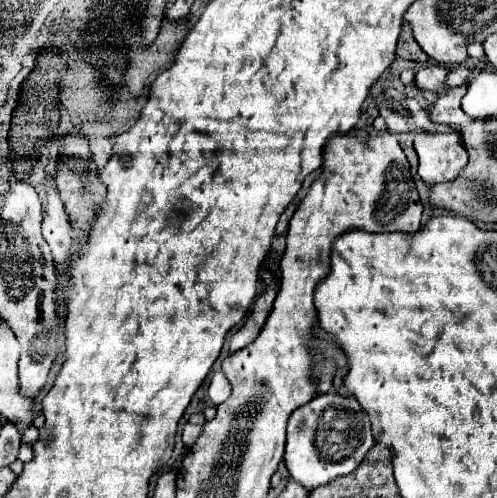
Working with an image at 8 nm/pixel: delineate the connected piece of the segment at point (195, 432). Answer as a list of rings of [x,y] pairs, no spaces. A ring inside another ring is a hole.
[[[185,423],[185,427],[183,427],[183,445],[191,447],[199,435],[201,435],[201,427],[199,425]]]

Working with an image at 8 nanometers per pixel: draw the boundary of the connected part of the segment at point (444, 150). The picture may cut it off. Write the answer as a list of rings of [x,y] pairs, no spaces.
[[[415,133],[419,155],[419,177],[425,185],[453,181],[459,177],[469,157],[461,137],[443,133]]]

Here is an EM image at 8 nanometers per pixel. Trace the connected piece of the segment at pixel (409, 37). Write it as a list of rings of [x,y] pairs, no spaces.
[[[407,21],[403,23],[403,31],[401,31],[401,37],[397,43],[397,55],[403,59],[411,59],[411,61],[421,61],[421,63],[427,61],[427,55],[423,53],[423,49],[413,39],[413,33],[411,33],[411,27]]]

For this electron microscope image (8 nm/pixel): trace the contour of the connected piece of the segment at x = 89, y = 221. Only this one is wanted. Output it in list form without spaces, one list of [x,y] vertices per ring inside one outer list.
[[[69,135],[65,139],[65,153],[59,163],[59,173],[55,177],[59,193],[61,193],[61,201],[69,215],[69,223],[71,223],[71,227],[83,231],[83,241],[89,237],[89,231],[95,223],[99,205],[105,201],[105,193],[107,193],[105,185],[99,181],[97,165],[93,161],[89,161],[87,157],[91,157],[91,151],[89,151],[85,139],[77,137],[77,135]]]

